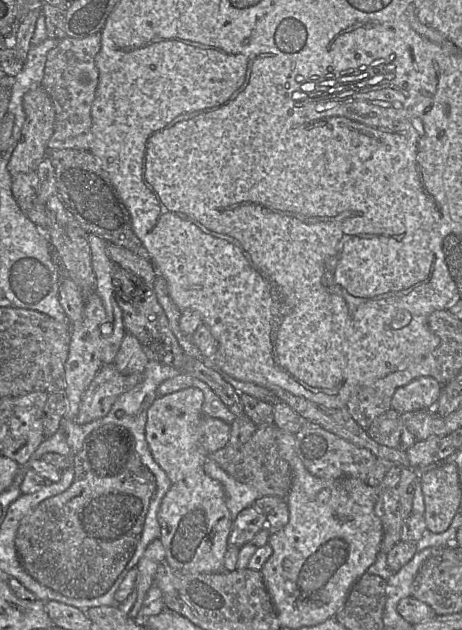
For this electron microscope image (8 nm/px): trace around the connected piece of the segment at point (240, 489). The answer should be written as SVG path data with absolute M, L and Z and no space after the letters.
M207 458L204 463L204 470L207 475L223 485L226 506L230 511L232 521L240 511L253 506L254 502L262 496L255 487L236 480L210 458Z

